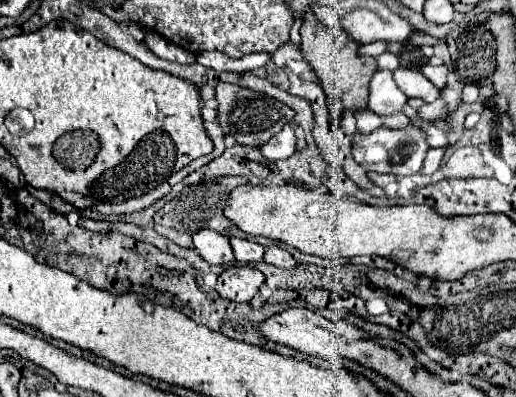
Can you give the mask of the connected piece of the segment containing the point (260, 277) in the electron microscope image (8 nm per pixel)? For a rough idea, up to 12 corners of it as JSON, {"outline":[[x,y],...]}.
{"outline":[[230,266],[216,282],[216,292],[234,302],[258,294],[266,276],[258,268]]}

